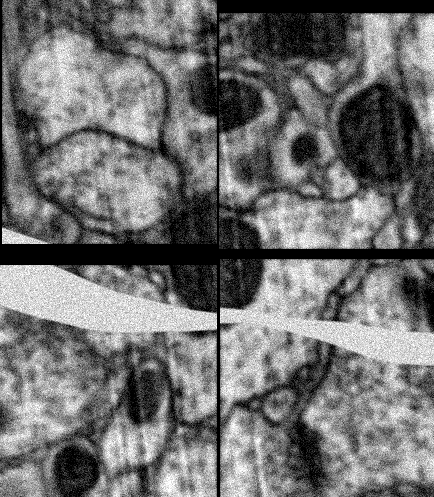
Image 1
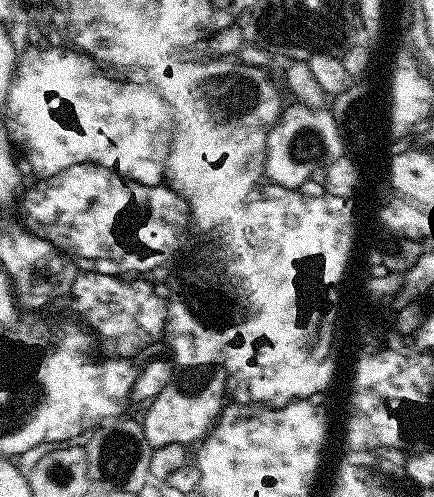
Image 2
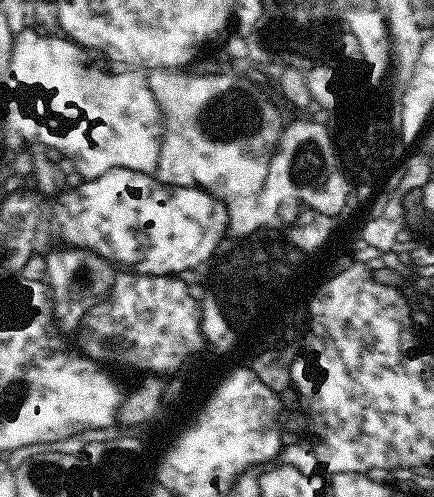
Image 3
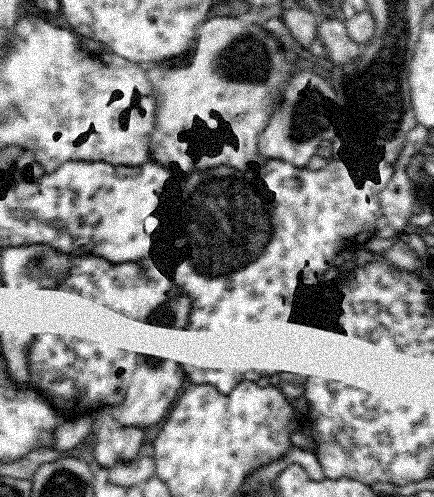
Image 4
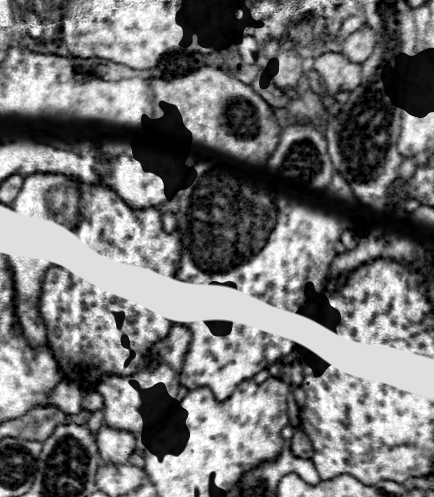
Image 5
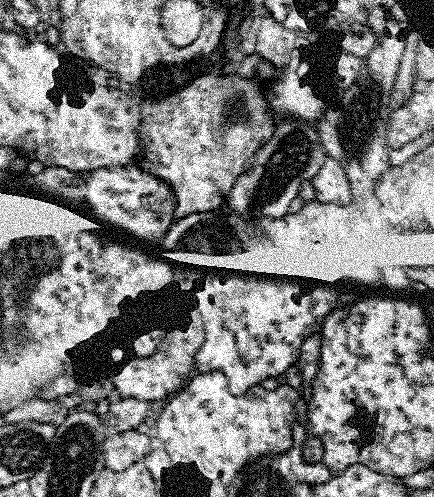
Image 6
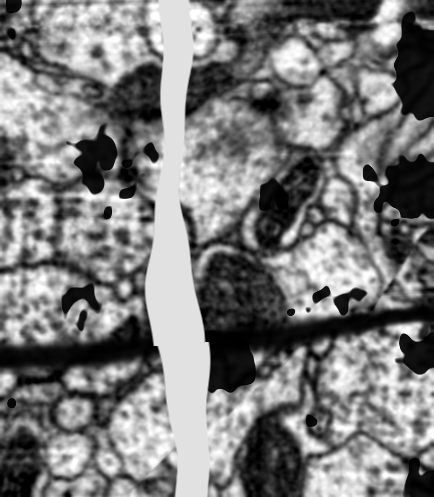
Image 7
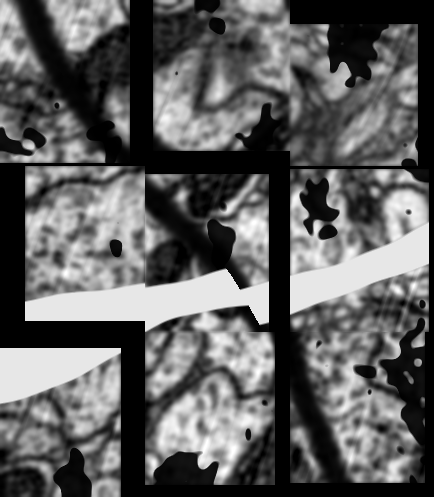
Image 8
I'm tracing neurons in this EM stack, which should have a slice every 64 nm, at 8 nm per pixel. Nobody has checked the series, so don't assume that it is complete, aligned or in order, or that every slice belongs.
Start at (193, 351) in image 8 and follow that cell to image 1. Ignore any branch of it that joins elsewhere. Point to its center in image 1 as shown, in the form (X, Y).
(139, 431)

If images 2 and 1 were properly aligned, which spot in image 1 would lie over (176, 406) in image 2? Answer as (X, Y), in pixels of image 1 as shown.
(129, 429)

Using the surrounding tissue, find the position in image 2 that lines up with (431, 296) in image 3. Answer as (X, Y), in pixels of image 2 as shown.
(384, 301)

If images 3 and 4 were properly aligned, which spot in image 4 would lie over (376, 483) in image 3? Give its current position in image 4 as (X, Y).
(372, 495)

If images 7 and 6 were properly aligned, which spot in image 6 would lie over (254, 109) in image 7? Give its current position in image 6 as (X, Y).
(237, 86)

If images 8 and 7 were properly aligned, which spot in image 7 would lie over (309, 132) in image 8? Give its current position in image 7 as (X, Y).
(347, 148)

